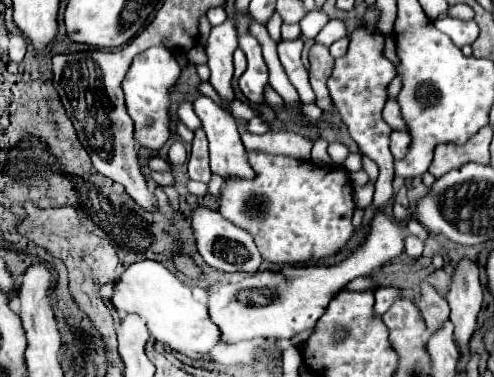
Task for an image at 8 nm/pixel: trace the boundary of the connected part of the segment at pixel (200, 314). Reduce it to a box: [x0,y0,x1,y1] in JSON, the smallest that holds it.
[112,261,222,361]

